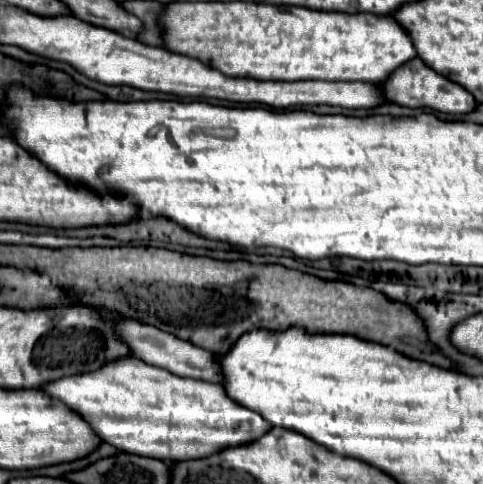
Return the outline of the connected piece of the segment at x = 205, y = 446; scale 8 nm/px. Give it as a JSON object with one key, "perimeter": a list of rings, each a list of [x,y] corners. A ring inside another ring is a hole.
{"perimeter":[[[135,357],[109,363],[107,367],[95,371],[95,375],[75,375],[71,379],[59,379],[59,383],[47,383],[41,389],[79,411],[79,415],[105,443],[111,443],[125,453],[155,457],[161,461],[203,459],[229,447],[249,445],[273,429],[273,425],[267,423],[263,417],[233,401],[217,383],[177,377]]]}

